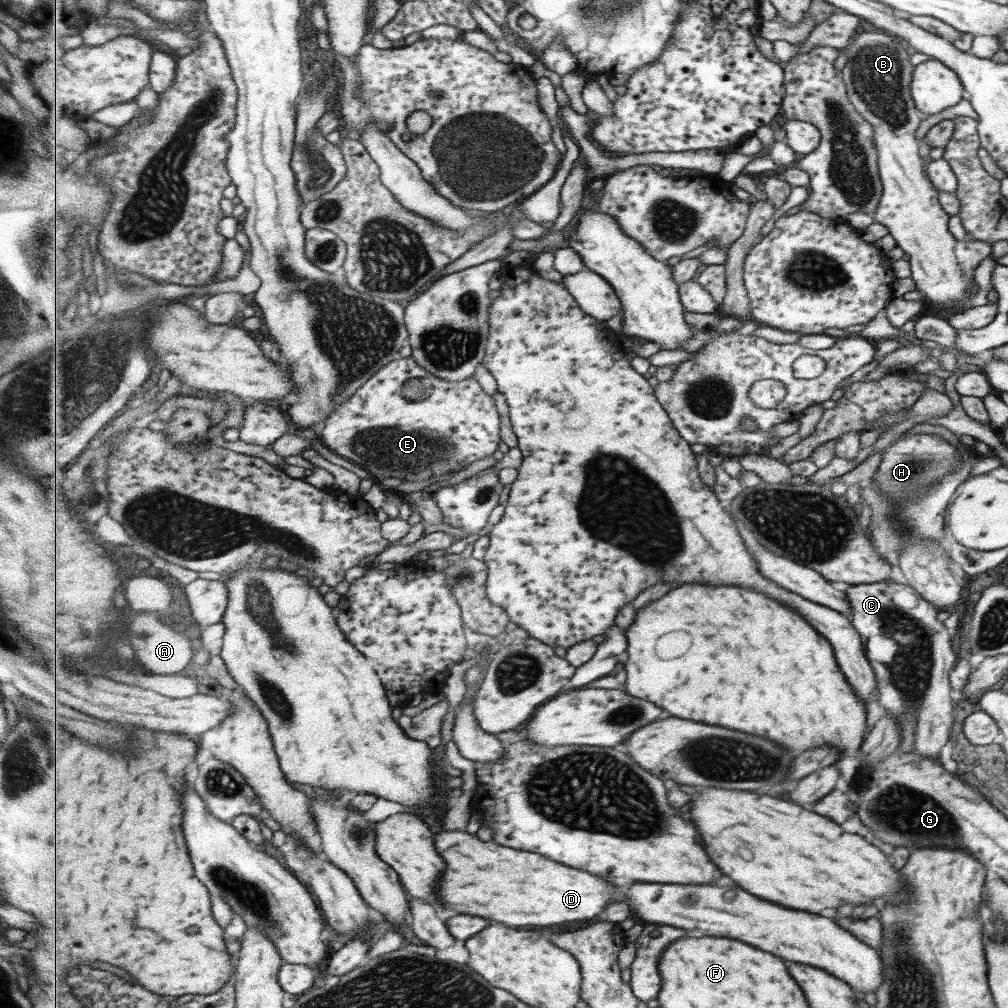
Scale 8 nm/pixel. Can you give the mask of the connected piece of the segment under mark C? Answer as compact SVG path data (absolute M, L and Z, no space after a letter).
M883 581L871 584L850 585L845 591L853 626L865 641L865 650L876 677L878 704L883 706L886 714L894 718L898 728L899 744L896 750L916 751L925 758L937 759L941 746L947 742L953 724L953 690L948 681L949 671L959 655L951 647L955 644L942 622L936 619L936 610L925 602L915 589L909 585Z

